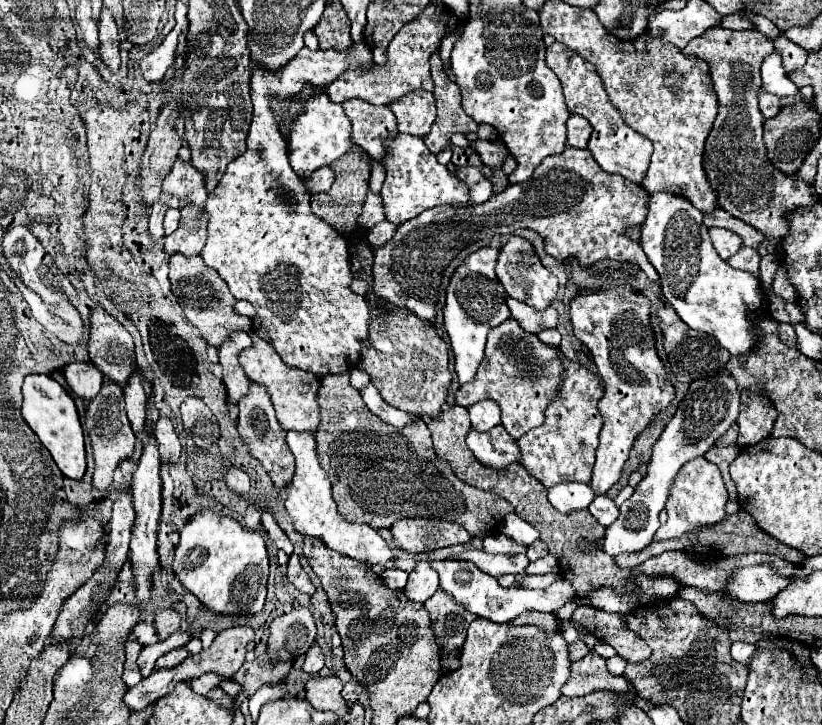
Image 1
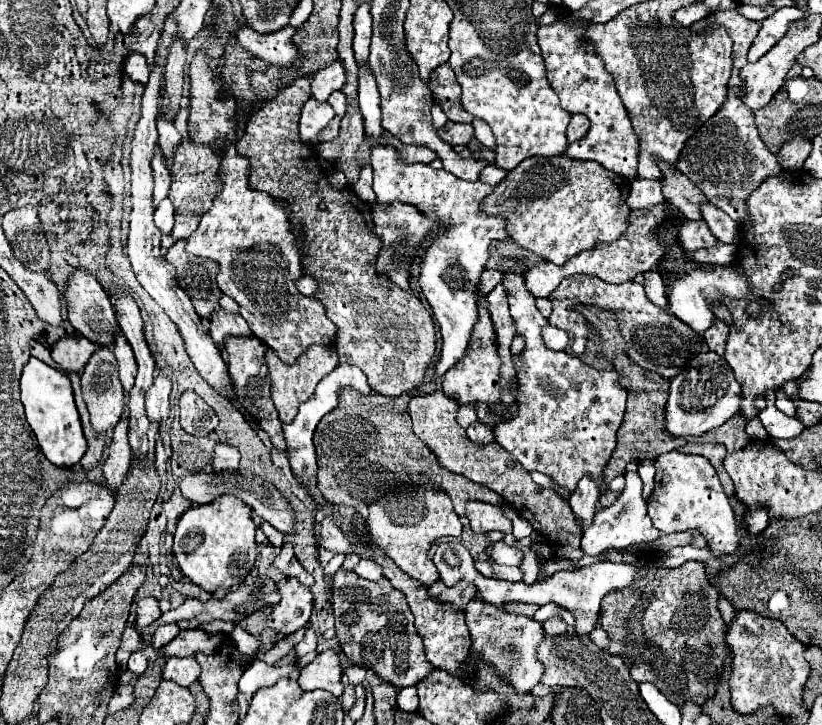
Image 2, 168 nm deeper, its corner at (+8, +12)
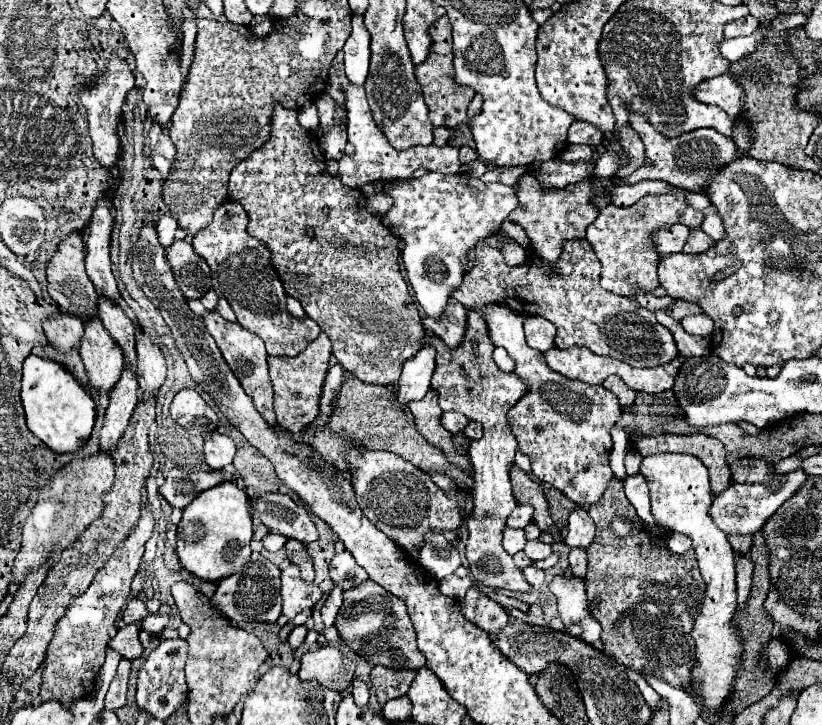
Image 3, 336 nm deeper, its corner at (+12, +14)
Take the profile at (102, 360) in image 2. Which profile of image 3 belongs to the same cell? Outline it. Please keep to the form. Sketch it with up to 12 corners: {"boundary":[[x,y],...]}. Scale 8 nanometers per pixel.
{"boundary":[[99,318],[79,354],[91,390],[109,394],[125,360]]}

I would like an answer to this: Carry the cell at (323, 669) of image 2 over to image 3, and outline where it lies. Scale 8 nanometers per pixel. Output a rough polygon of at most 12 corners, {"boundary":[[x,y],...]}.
{"boundary":[[335,646],[303,654],[299,678],[343,692],[355,662]]}

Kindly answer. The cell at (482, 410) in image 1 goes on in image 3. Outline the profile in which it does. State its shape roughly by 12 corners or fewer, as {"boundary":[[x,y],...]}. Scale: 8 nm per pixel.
{"boundary":[[443,412],[441,424],[453,434],[463,432],[467,416]]}

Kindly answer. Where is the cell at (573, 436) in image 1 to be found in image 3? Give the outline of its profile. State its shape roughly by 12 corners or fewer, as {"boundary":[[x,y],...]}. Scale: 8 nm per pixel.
{"boundary":[[507,304],[477,310],[527,392],[507,412],[541,482],[579,506],[613,478],[617,396],[551,370]]}

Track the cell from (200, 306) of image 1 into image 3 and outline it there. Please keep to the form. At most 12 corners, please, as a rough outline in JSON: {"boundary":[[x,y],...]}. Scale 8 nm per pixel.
{"boundary":[[175,240],[167,262],[185,298],[211,290],[211,270],[189,242]]}

